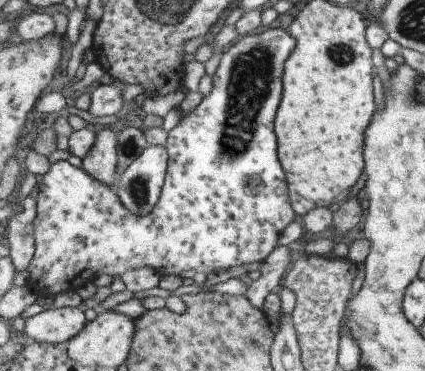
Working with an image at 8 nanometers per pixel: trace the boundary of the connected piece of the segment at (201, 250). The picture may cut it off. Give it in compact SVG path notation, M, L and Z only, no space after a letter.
M278 25L267 28L258 34L250 34L242 36L230 49L222 53L220 63L215 74L212 77L213 88L211 92L203 97L202 103L192 111L187 113L182 119L182 123L178 123L169 131L169 140L167 143L168 161L167 179L163 187L163 193L159 202L154 207L154 211L150 215L134 215L130 213L120 195L116 195L113 187L108 187L104 183L100 183L98 179L94 179L84 168L74 167L69 160L60 160L51 165L50 171L42 177L40 191L37 196L38 207L36 221L34 221L34 239L36 239L36 253L29 267L30 283L34 289L40 289L46 295L58 295L58 293L68 293L68 291L78 291L80 287L94 281L98 275L106 273L118 277L132 269L142 269L142 267L152 267L161 275L180 275L184 271L202 272L204 274L214 273L220 269L232 269L232 267L240 267L240 265L250 265L250 263L265 264L272 251L276 249L280 235L284 233L284 229L292 223L292 221L300 220L296 211L292 207L290 201L290 193L288 193L287 175L283 168L283 163L279 156L279 143L276 135L275 119L279 113L281 99L283 98L283 79L285 67L288 59L296 49L297 41L294 35L290 35L288 30L280 29Z

